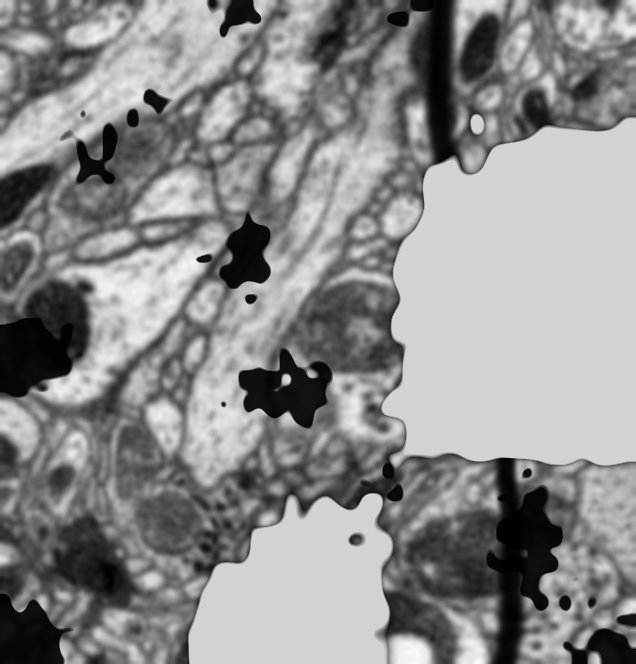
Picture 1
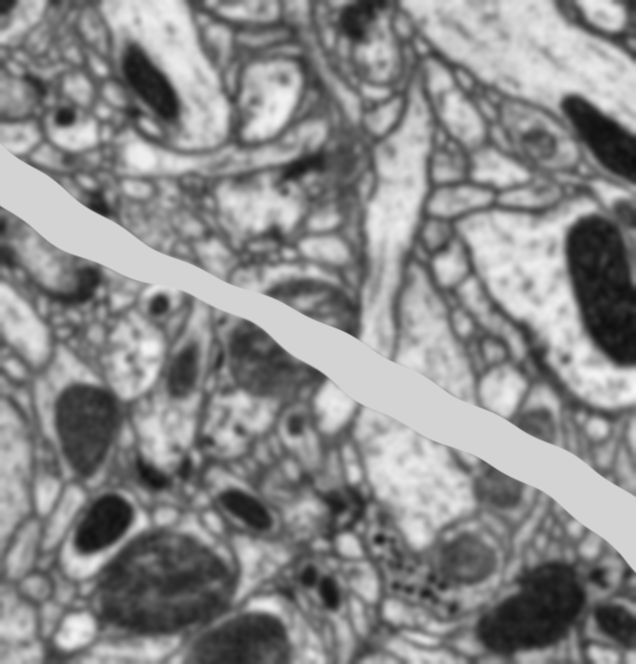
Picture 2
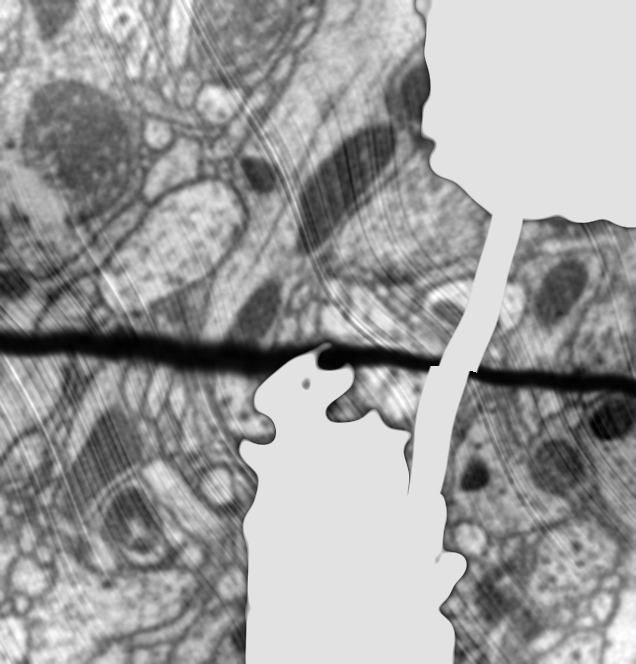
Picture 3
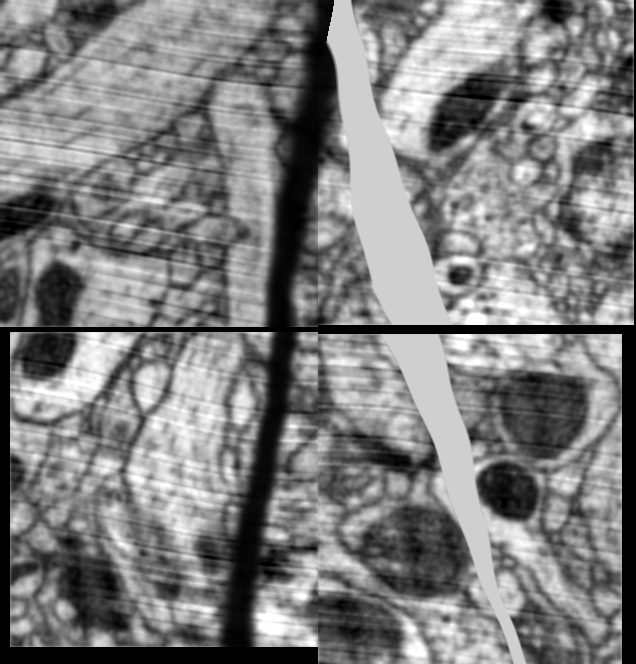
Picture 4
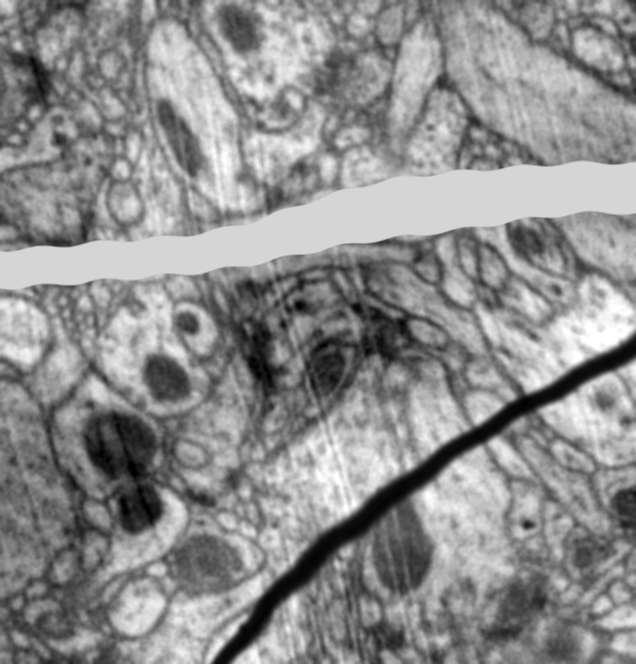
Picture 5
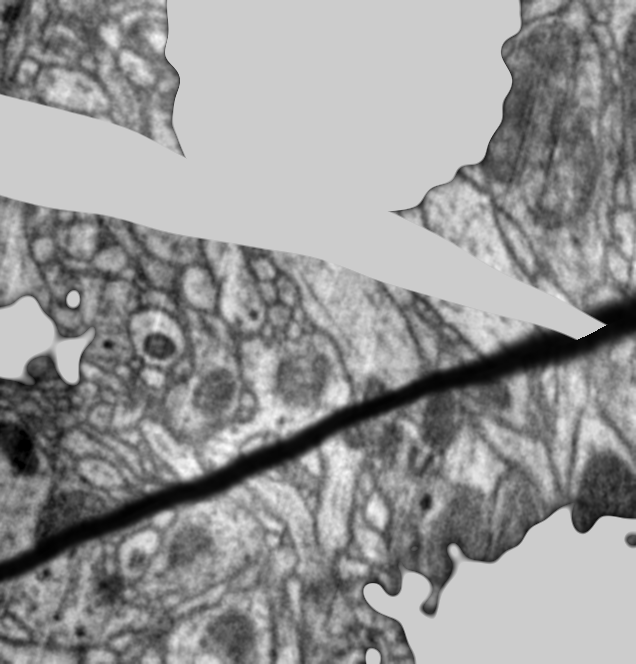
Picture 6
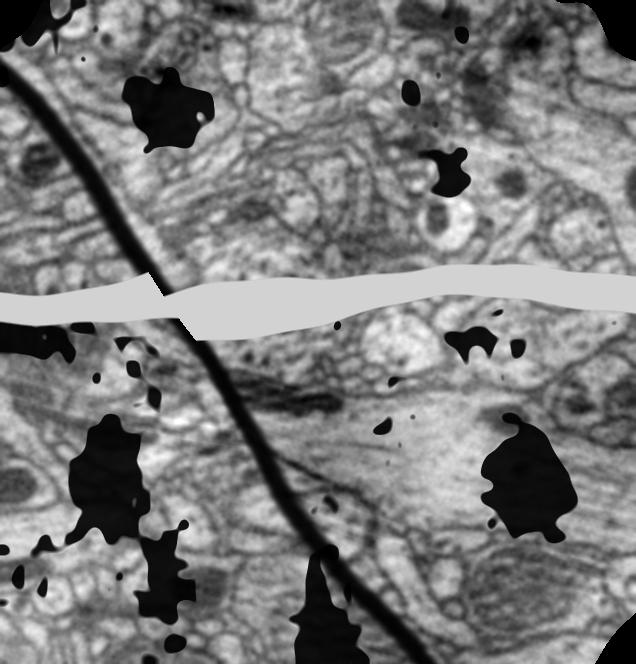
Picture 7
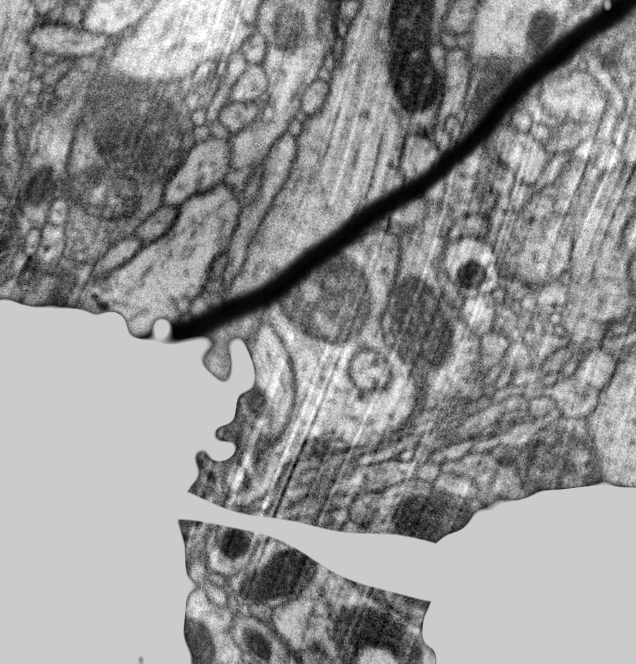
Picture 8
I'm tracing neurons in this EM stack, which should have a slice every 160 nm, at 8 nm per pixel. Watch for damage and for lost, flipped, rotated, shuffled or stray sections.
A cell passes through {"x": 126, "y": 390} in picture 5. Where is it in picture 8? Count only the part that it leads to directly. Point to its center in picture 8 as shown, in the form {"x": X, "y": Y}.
{"x": 478, "y": 312}

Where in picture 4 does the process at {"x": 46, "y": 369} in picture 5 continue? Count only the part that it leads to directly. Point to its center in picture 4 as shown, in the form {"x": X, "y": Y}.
{"x": 606, "y": 341}

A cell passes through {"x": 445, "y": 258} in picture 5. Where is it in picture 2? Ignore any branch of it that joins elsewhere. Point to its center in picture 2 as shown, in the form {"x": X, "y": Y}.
{"x": 450, "y": 265}

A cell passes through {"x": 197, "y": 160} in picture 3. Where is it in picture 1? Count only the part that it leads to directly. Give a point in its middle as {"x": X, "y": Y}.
{"x": 183, "y": 193}

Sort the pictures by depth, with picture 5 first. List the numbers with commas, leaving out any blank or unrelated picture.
5, 4, 2, 1, 8, 6, 7, 3

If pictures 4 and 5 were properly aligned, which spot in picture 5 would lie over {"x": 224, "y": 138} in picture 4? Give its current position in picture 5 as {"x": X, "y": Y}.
{"x": 421, "y": 119}

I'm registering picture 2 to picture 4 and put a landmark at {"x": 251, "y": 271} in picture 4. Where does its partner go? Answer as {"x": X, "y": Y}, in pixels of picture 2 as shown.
{"x": 391, "y": 256}

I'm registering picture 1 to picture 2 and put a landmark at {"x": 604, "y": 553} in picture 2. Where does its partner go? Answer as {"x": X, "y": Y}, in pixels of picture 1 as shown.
{"x": 41, "y": 513}

